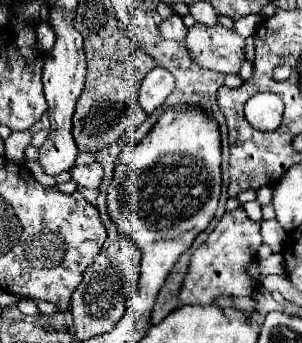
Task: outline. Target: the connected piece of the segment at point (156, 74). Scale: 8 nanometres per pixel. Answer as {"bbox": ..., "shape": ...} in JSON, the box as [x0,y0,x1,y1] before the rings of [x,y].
{"bbox":[140,67,174,115],"shape":[[[154,67],[142,81],[140,89],[140,105],[150,115],[154,113],[174,91],[174,77],[170,71]]]}

